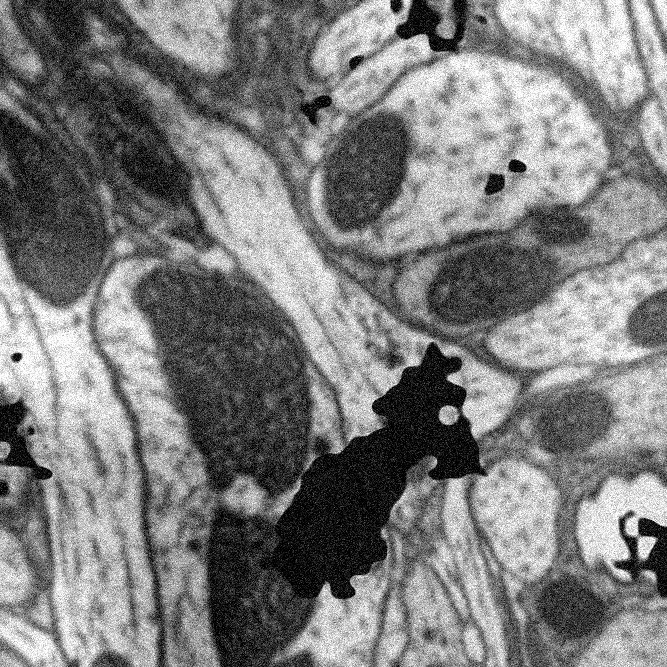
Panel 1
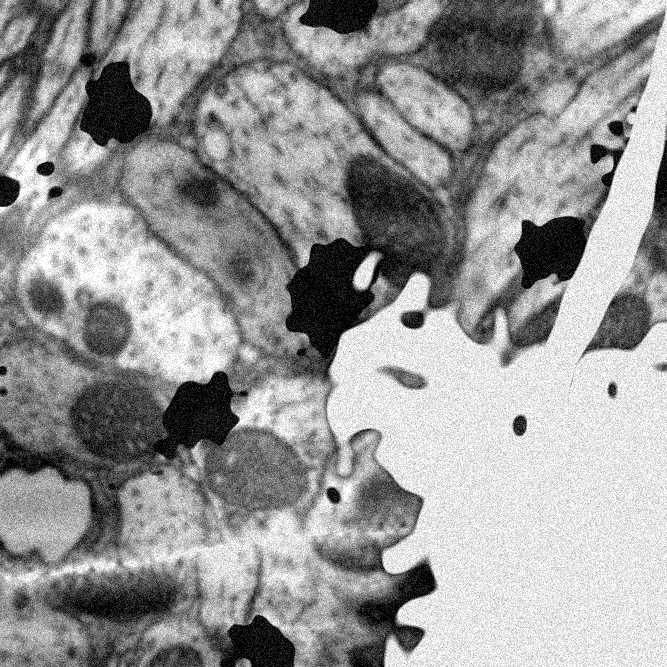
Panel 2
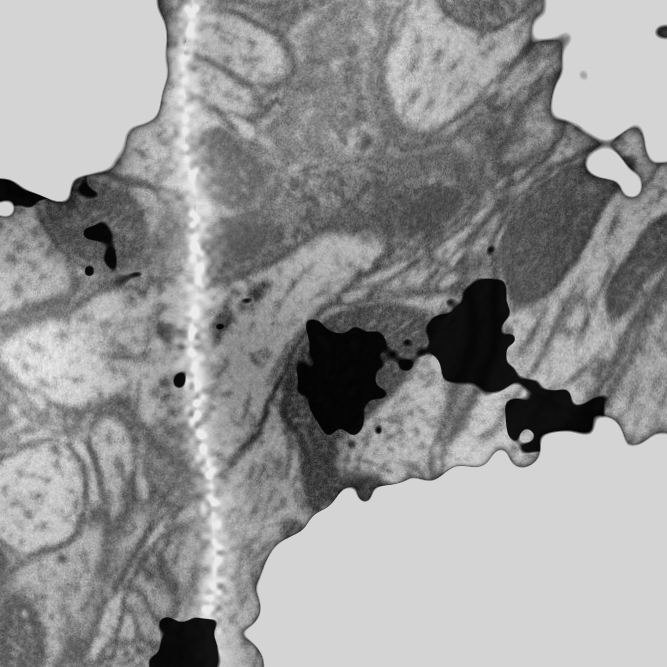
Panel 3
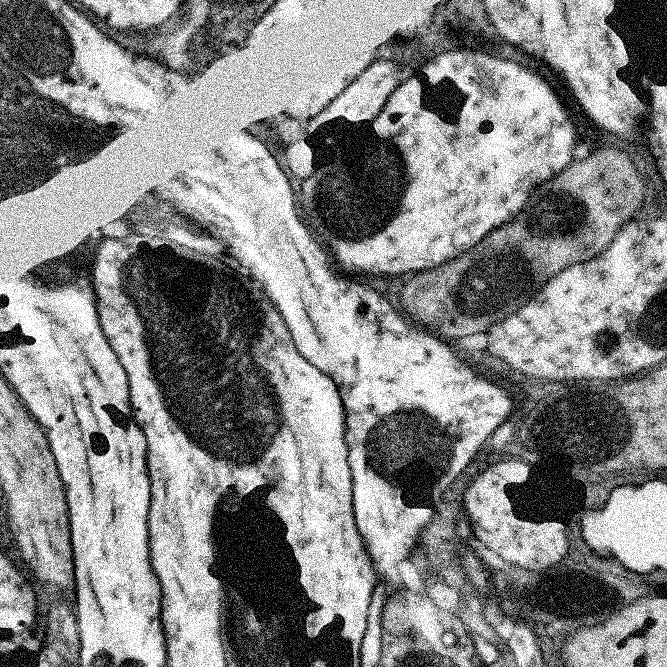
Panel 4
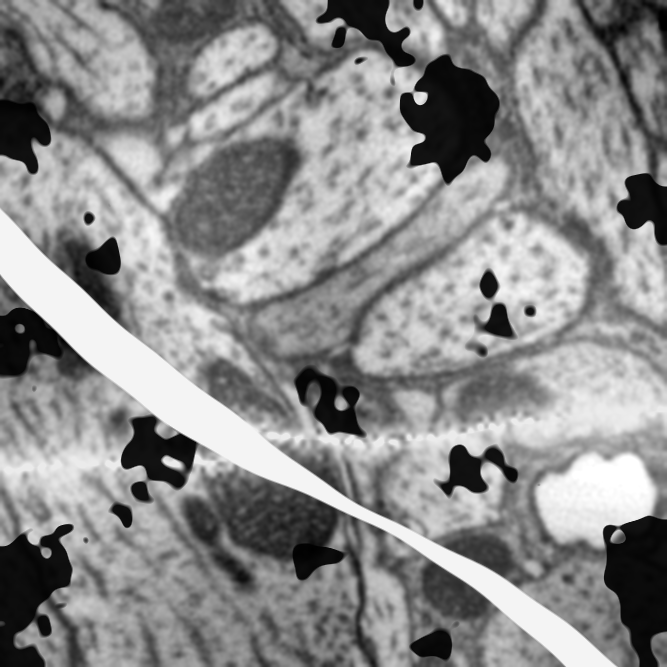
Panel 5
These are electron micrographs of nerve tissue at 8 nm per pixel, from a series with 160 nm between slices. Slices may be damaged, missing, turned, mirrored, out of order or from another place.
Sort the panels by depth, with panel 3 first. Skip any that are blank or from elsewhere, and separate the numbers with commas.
3, 1, 4, 2, 5

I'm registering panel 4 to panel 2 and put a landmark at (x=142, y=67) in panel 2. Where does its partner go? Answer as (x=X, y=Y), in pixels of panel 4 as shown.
(x=611, y=86)

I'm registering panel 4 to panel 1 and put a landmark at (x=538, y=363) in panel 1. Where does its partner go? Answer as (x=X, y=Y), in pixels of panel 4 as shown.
(x=551, y=363)

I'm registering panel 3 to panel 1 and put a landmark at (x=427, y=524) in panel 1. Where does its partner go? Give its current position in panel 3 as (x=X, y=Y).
(x=153, y=517)

